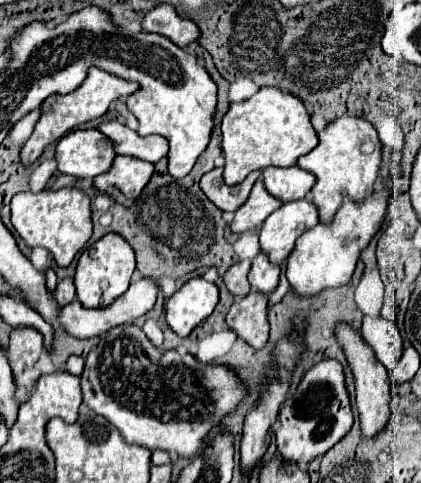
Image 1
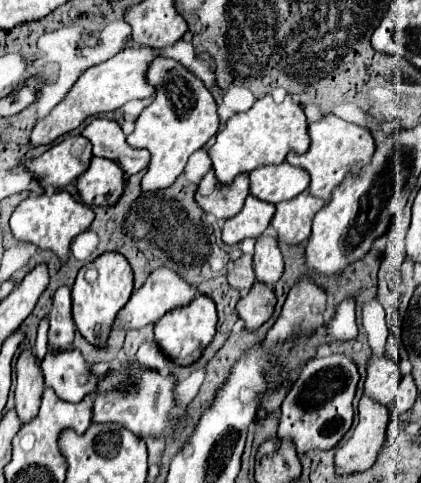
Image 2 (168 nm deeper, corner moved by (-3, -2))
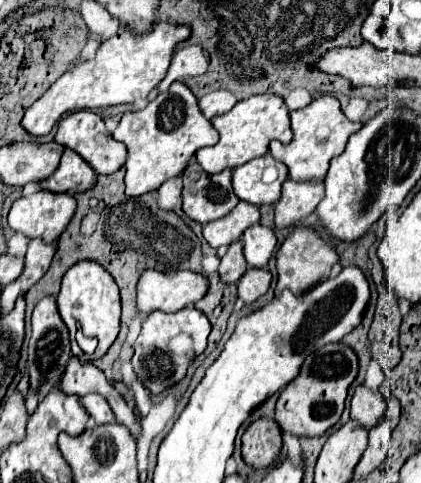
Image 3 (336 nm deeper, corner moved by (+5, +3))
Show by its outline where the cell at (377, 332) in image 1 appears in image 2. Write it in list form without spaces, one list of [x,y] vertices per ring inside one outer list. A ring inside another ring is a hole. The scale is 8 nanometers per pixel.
[[[376,356],[370,358],[368,364],[368,378],[364,382],[364,396],[376,400],[378,404],[390,406],[400,384],[400,370],[398,364],[394,364],[388,356],[376,360]]]

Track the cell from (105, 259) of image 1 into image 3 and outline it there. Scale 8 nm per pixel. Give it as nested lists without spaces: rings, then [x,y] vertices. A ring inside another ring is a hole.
[[[84,259],[84,261],[76,263],[74,267],[70,267],[70,271],[64,275],[62,289],[58,293],[58,311],[70,329],[74,349],[78,347],[76,339],[74,339],[76,321],[82,325],[86,335],[98,337],[96,351],[90,357],[86,357],[86,361],[94,361],[110,349],[110,345],[114,343],[114,339],[118,335],[118,329],[120,329],[120,289],[116,287],[116,281],[112,279],[112,275],[108,275],[108,271],[104,271],[104,267],[100,267],[100,263]]]

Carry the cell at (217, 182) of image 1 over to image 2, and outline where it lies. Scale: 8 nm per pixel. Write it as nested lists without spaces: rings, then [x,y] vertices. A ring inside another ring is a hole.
[[[210,170],[198,184],[196,202],[198,206],[214,214],[218,220],[228,220],[240,212],[248,196],[248,174],[238,174],[232,184],[222,184],[216,180],[214,170]]]

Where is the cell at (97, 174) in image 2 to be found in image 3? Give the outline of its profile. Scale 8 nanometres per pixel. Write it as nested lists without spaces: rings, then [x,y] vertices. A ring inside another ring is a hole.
[[[68,149],[62,153],[60,167],[46,179],[42,181],[42,187],[54,193],[82,193],[88,191],[88,187],[96,185],[96,171],[76,155],[76,151]]]

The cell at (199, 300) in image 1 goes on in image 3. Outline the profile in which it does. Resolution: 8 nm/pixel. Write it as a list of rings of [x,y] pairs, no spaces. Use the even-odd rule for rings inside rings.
[[[184,307],[178,313],[162,313],[162,311],[150,313],[134,343],[136,353],[132,357],[132,365],[134,365],[136,375],[152,391],[152,395],[162,393],[166,387],[178,383],[186,375],[190,361],[206,349],[208,335],[210,335],[208,317],[194,307]],[[162,355],[166,355],[170,359],[170,367],[160,367],[158,361],[162,359]],[[152,359],[156,359],[158,367],[150,367]]]

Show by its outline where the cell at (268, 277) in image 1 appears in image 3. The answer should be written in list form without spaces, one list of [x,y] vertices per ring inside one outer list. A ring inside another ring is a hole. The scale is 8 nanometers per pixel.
[[[252,225],[244,231],[244,257],[254,269],[268,269],[268,261],[276,247],[276,237],[272,229],[264,225]]]

